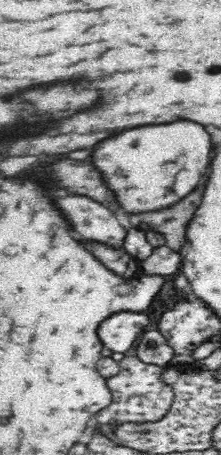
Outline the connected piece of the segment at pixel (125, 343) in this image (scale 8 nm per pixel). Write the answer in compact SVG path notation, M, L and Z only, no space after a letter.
M121 310L100 323L98 337L112 353L126 353L148 325L147 314Z

